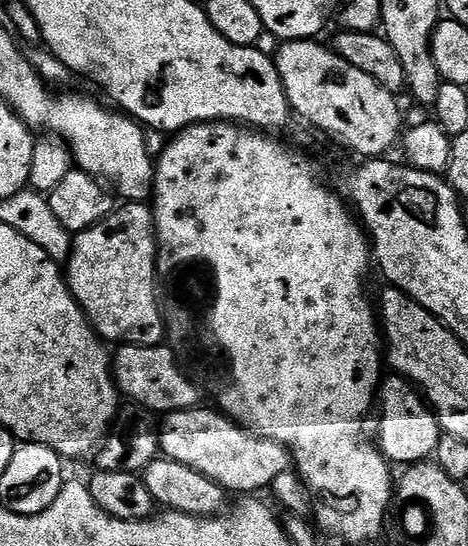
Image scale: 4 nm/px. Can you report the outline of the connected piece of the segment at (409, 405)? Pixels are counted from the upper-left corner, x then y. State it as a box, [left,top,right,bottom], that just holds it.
[377,375,441,466]

